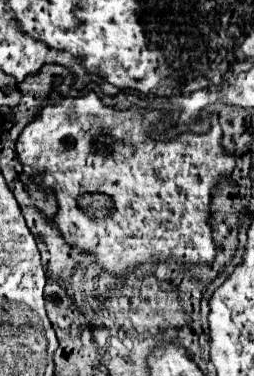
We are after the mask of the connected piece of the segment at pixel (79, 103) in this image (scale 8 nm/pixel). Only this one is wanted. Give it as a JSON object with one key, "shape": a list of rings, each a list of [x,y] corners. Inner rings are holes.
{"shape":[[[56,93],[50,95],[56,105],[44,107],[44,111],[30,123],[18,139],[18,157],[24,163],[24,173],[28,177],[38,179],[44,187],[54,187],[58,197],[58,215],[56,223],[62,231],[62,237],[72,247],[98,255],[100,265],[106,271],[124,277],[128,271],[142,267],[150,257],[182,257],[188,267],[198,261],[212,263],[216,257],[216,245],[212,241],[210,229],[210,191],[222,179],[230,179],[230,173],[236,165],[236,159],[224,153],[220,139],[220,123],[218,115],[210,117],[210,133],[194,135],[186,133],[172,141],[156,143],[148,137],[152,125],[160,121],[158,111],[144,109],[128,109],[114,111],[114,107],[106,107],[96,93],[86,93],[78,99],[62,99]],[[86,193],[102,193],[108,195],[114,203],[114,211],[104,217],[92,217],[86,209],[80,207],[78,199]]]}

